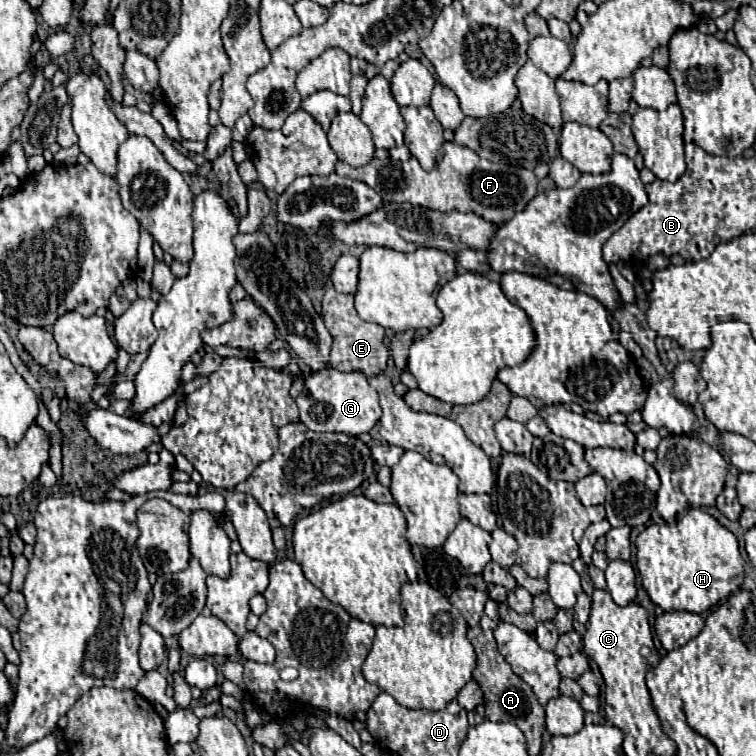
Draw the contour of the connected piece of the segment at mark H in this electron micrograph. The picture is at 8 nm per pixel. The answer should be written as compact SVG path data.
M653 509L653 523L639 533L635 541L641 583L653 603L663 611L703 613L741 589L745 577L743 557L731 531L701 509L689 509L687 515L677 521L677 529L661 525L663 521L656 519L657 516L659 513Z

